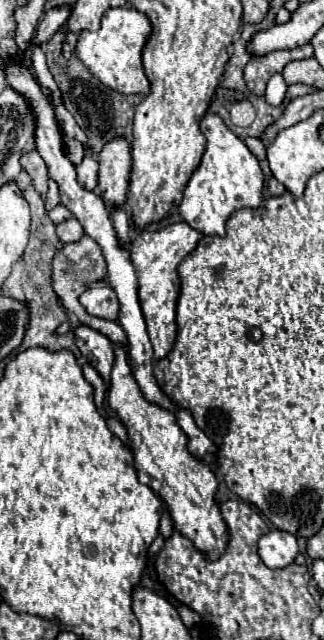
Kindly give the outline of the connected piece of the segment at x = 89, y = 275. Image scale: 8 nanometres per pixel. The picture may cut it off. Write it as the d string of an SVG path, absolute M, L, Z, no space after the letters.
M83 235L75 243L65 243L63 249L57 251L55 257L53 257L53 289L59 295L59 299L65 305L65 309L69 313L73 313L87 327L93 327L93 329L101 331L105 337L109 337L111 343L123 343L123 345L127 345L125 331L119 327L119 323L115 323L115 321L103 321L99 317L93 317L79 303L79 295L83 293L83 287L87 287L87 283L105 279L105 275L107 275L107 269L105 269L105 259L103 259L101 247L89 235Z

